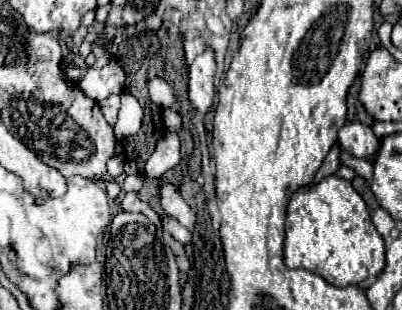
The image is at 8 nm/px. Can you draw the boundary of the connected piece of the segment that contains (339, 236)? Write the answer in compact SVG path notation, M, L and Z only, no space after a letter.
M337 175L299 187L291 195L285 233L285 263L317 273L331 285L359 285L379 275L385 267L385 243L371 221L363 197L353 189L351 181Z

